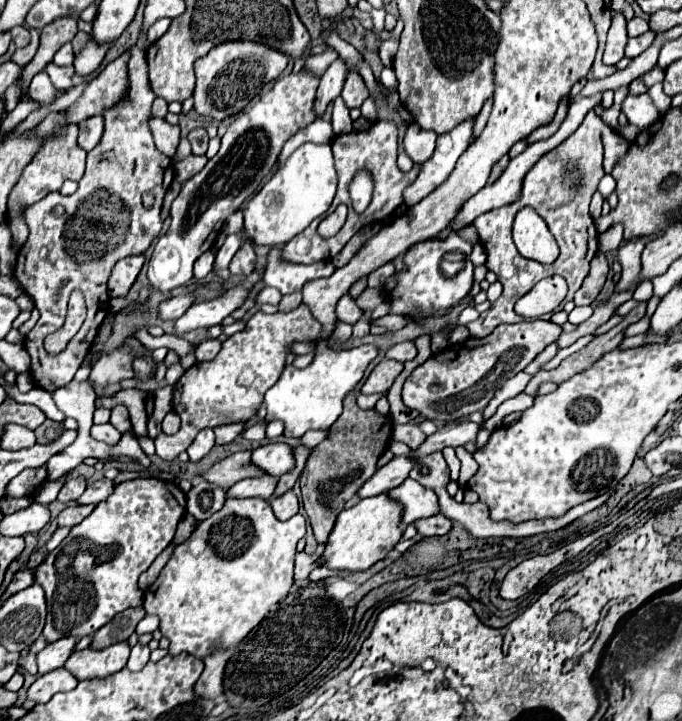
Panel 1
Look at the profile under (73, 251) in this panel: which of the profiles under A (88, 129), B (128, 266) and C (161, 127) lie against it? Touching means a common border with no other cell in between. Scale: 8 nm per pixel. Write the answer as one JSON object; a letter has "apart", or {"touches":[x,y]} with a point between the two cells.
{"A":{"touches":[102,133]},"B":{"touches":[112,269]},"C":{"touches":[151,132]}}

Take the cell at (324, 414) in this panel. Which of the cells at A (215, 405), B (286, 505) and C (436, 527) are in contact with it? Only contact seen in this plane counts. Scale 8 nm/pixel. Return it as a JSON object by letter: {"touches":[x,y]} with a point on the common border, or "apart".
{"A":{"touches":[274,383]},"B":"apart","C":"apart"}

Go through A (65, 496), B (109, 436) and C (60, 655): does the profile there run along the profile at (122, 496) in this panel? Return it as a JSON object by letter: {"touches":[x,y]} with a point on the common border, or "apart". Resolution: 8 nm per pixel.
{"A":"apart","B":"apart","C":{"touches":[64,636]}}

